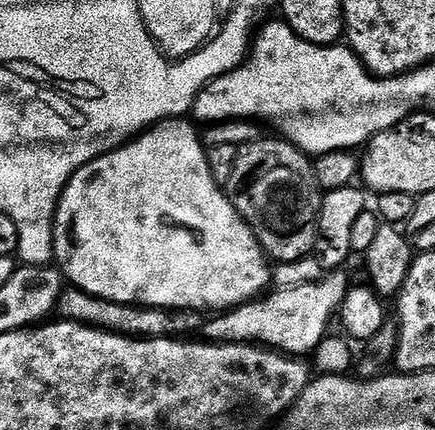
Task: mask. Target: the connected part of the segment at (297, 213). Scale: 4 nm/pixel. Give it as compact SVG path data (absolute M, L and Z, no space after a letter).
M260 137L239 148L237 165L233 165L233 174L229 177L225 190L239 216L251 226L251 232L257 237L268 260L276 264L295 263L306 255L308 258L315 250L315 222L319 220L321 188L315 182L314 162L286 139L274 138Z

